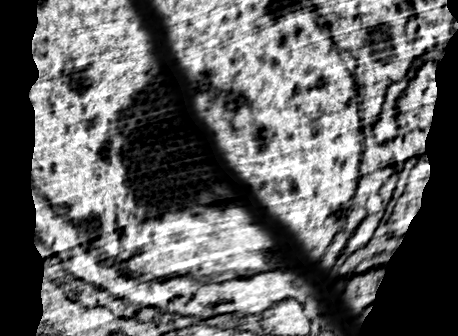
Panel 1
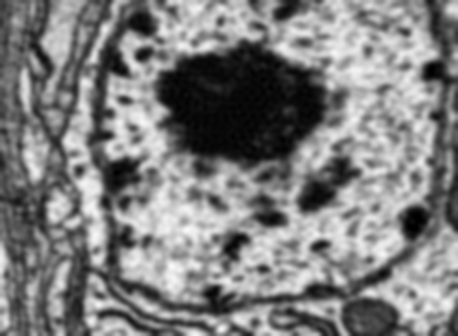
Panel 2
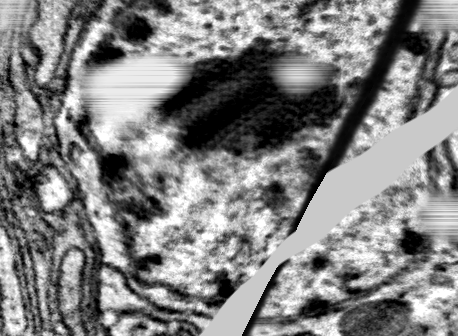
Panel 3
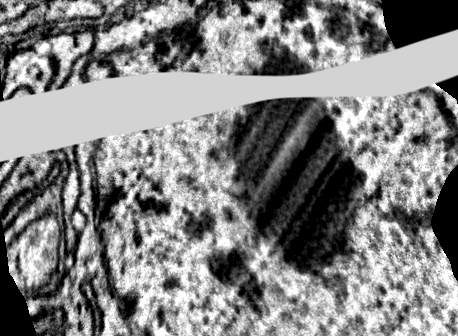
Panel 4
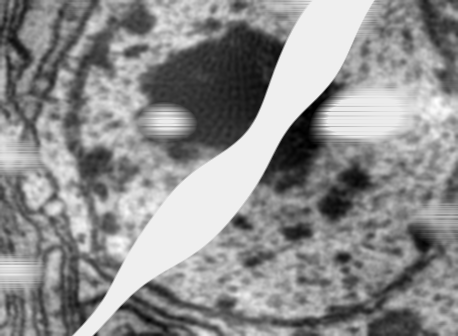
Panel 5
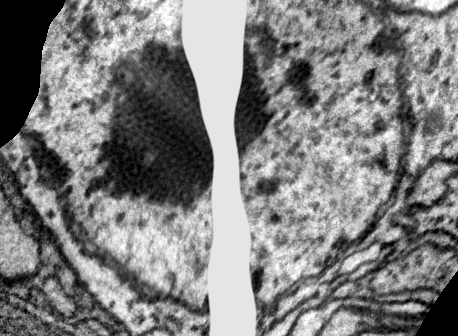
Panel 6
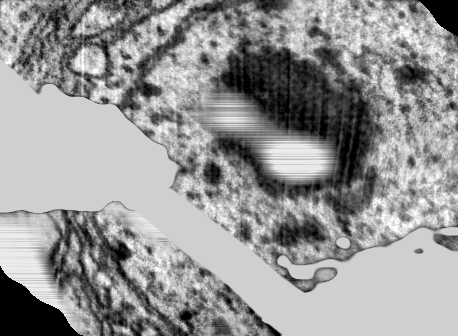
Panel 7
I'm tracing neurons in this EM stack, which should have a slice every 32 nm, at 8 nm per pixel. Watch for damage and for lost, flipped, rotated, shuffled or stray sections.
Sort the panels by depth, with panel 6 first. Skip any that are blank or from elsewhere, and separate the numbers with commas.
6, 7, 1, 5, 2, 4, 3

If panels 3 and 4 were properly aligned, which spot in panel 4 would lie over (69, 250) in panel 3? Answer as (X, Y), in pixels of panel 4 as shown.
(99, 2)

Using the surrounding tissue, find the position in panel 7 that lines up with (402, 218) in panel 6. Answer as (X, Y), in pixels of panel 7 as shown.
(130, 312)

